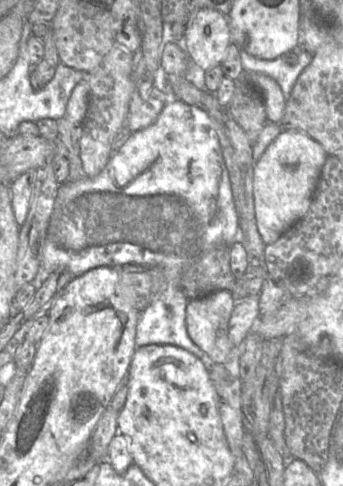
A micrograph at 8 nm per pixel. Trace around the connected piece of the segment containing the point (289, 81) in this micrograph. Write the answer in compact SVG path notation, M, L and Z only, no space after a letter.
M242 49L240 57L244 73L257 72L273 78L281 87L285 100L288 100L298 77L311 63L313 54L301 50L295 65L288 65L284 57L274 60L258 59Z

